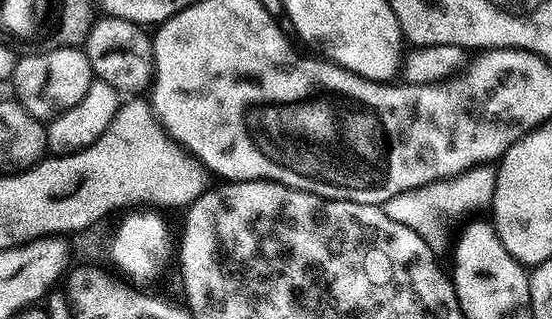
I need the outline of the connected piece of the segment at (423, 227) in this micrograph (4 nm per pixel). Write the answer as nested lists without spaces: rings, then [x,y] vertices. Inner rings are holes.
[[[488,163],[470,168],[468,172],[447,178],[445,181],[434,181],[412,191],[401,192],[385,202],[385,214],[396,223],[411,227],[425,239],[435,252],[441,252],[446,243],[446,231],[442,223],[442,215],[462,215],[470,211],[486,208],[493,202],[495,193],[495,175],[488,171]]]

